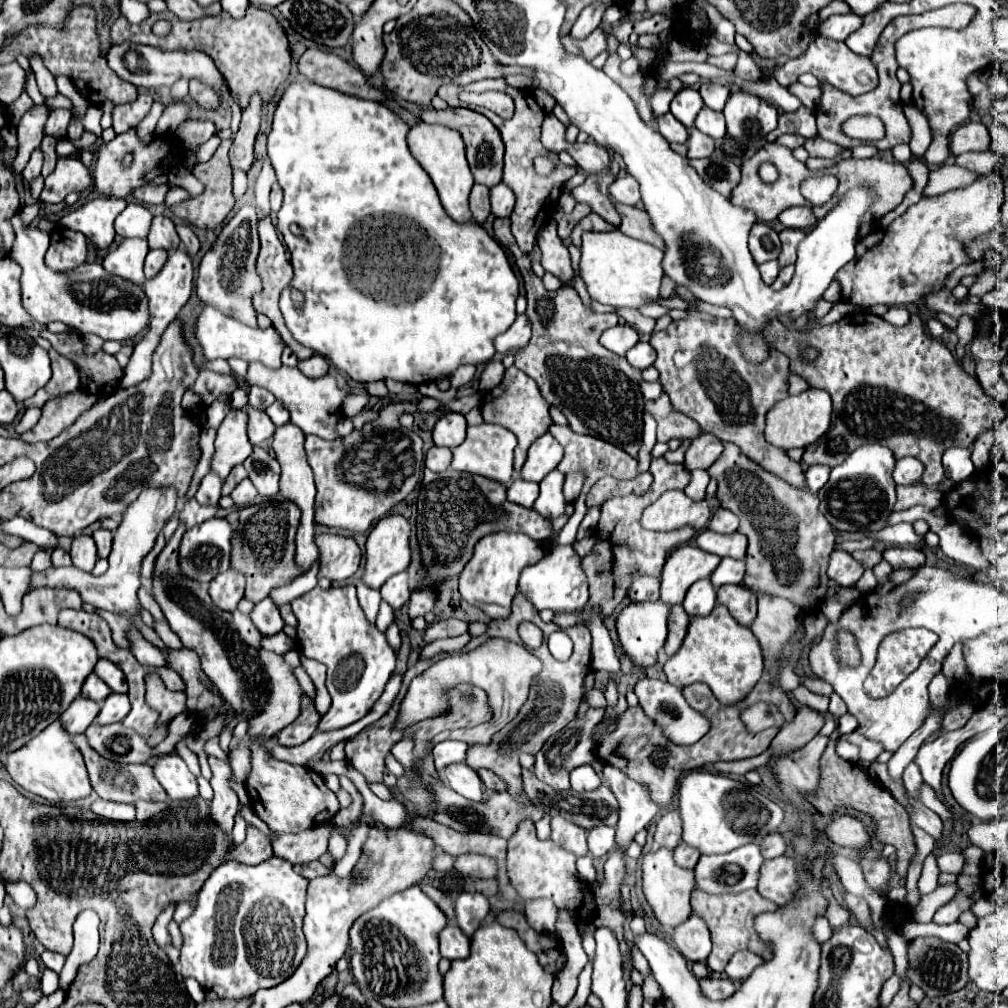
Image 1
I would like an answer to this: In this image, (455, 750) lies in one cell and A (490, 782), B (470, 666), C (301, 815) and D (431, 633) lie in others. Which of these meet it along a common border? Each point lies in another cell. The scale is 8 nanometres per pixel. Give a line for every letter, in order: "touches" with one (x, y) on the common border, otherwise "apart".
A: apart
B: touches (452, 739)
C: apart
D: apart

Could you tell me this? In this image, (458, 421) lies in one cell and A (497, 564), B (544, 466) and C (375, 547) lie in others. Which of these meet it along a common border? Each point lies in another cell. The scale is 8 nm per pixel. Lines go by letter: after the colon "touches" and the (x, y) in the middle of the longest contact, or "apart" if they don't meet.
A: apart
B: apart
C: apart

